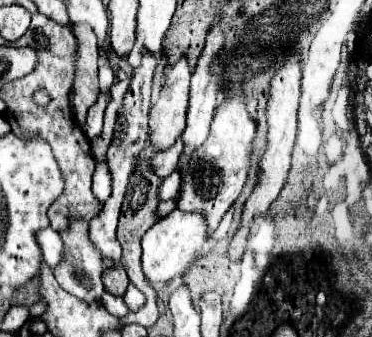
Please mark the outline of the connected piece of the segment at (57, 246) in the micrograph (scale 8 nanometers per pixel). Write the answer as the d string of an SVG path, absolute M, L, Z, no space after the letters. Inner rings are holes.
M45 228L39 232L39 246L43 250L43 258L49 268L55 268L65 258L63 240L53 228Z

